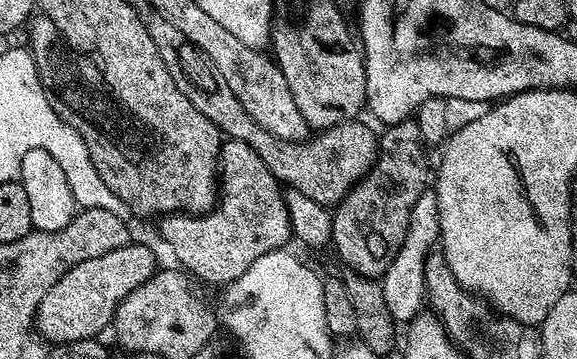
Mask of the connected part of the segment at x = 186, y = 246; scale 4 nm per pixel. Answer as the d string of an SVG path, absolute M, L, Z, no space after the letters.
M230 140L221 150L221 196L217 204L194 215L184 211L172 213L160 220L163 222L159 225L159 233L163 236L164 243L175 252L176 259L180 261L176 262L192 277L200 282L208 281L211 285L230 286L239 276L249 272L253 263L261 256L274 249L284 248L288 244L287 240L292 240L290 213L285 202L279 205L279 202L284 200L284 190L275 193L279 185L271 185L271 180L275 177L273 174L267 177L269 173L269 169L252 147L245 142Z

